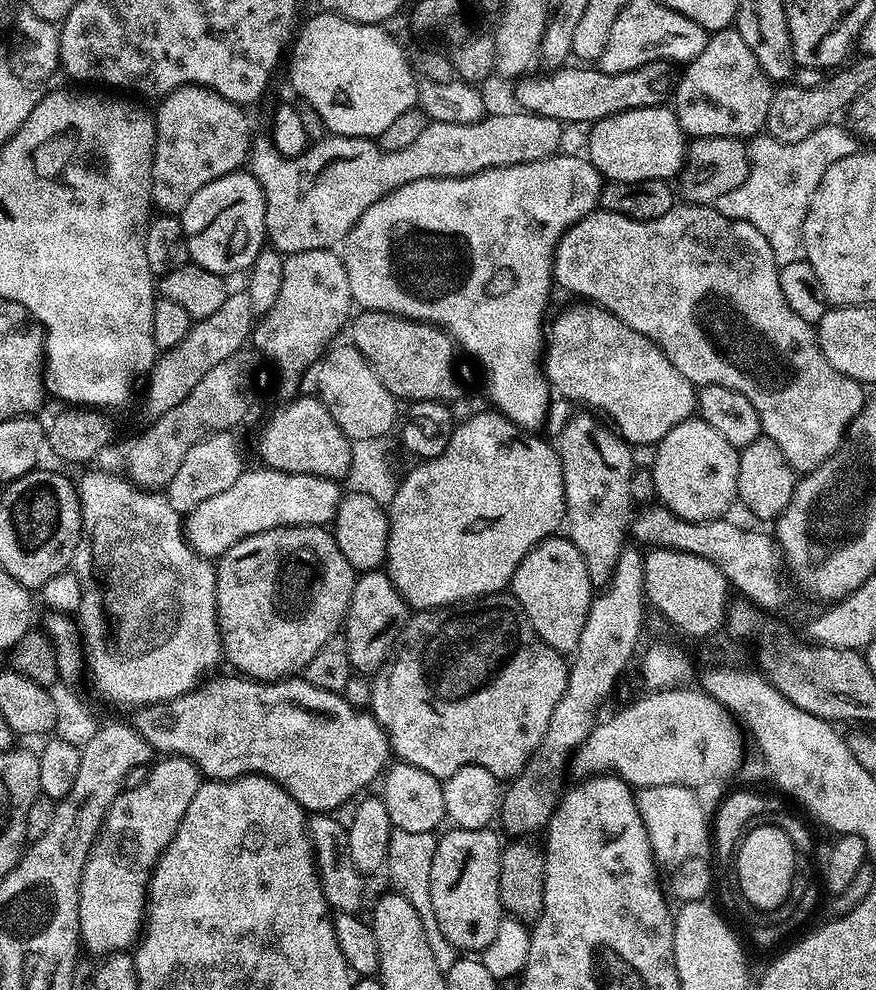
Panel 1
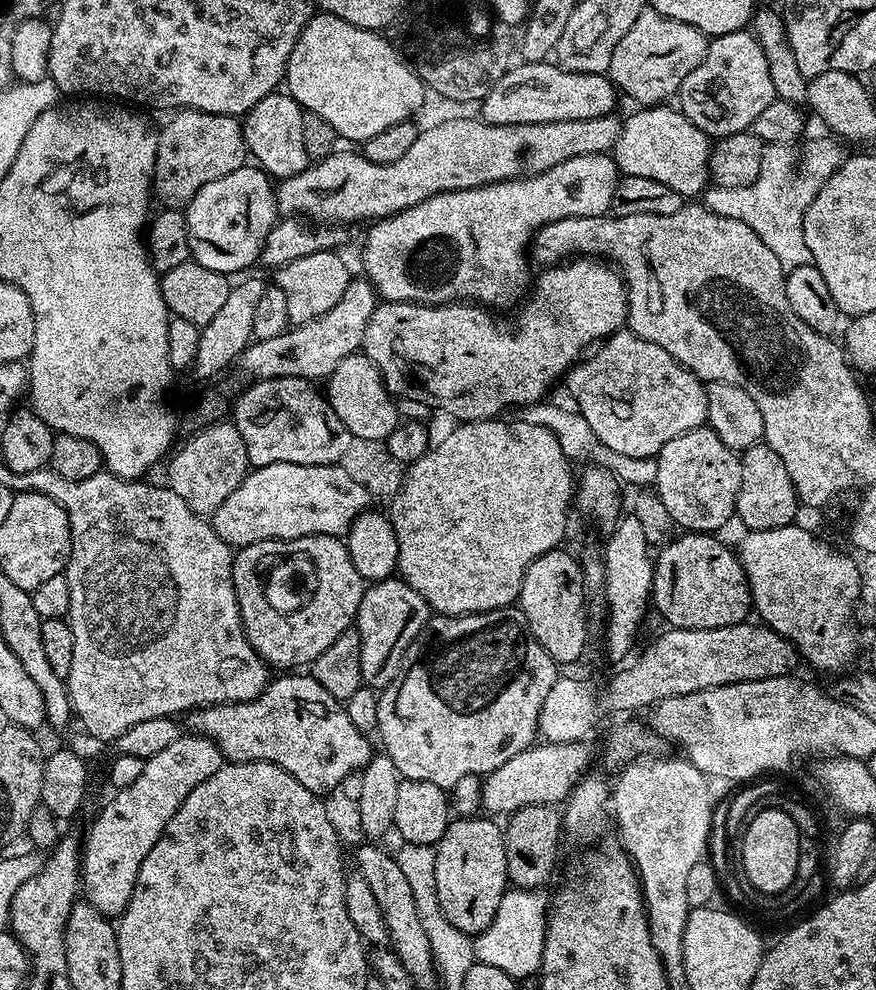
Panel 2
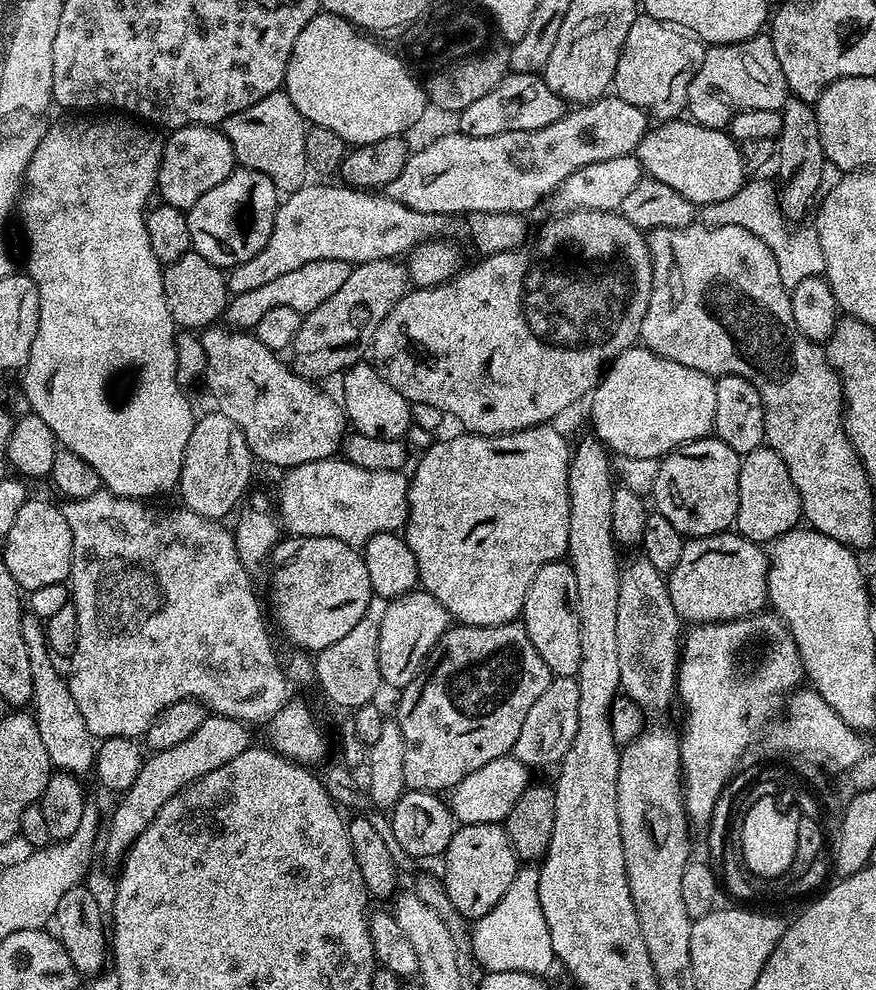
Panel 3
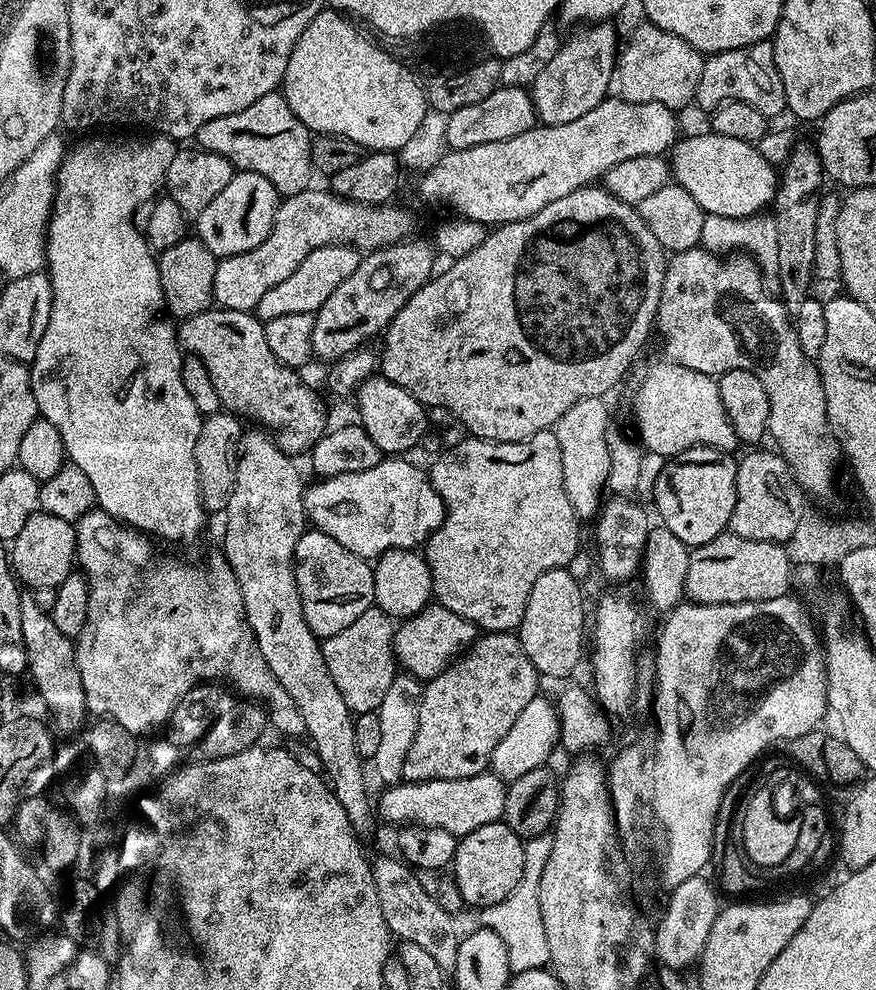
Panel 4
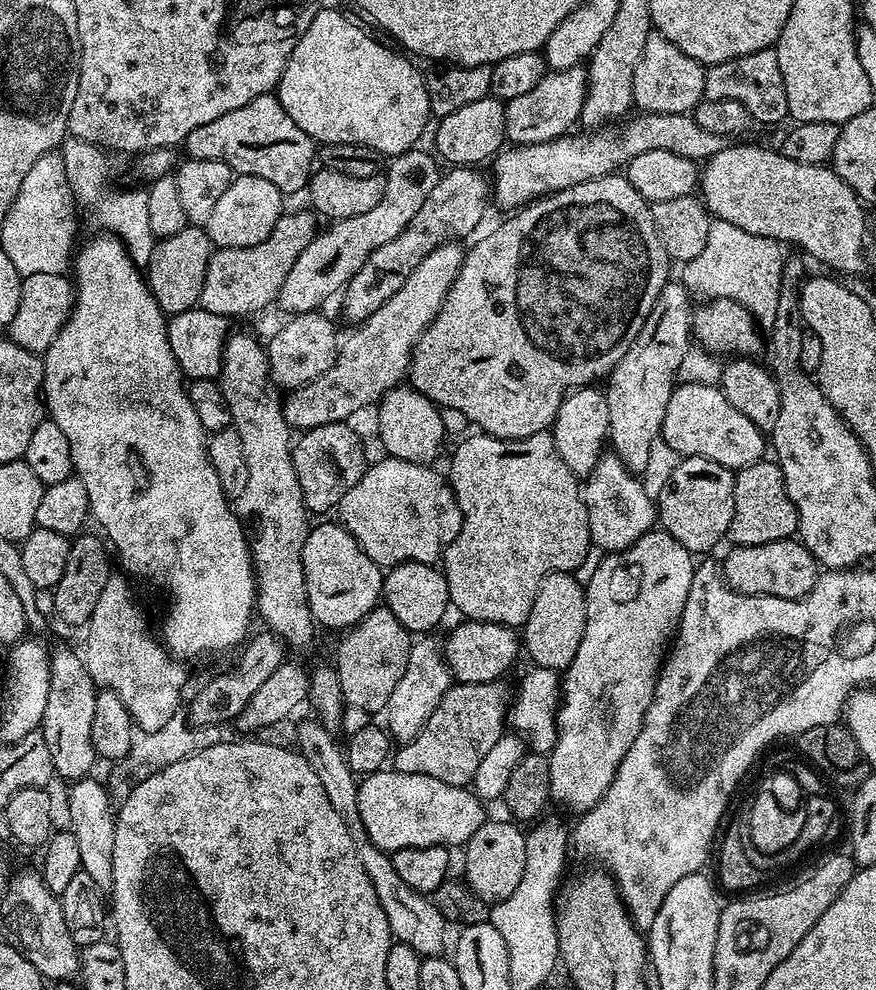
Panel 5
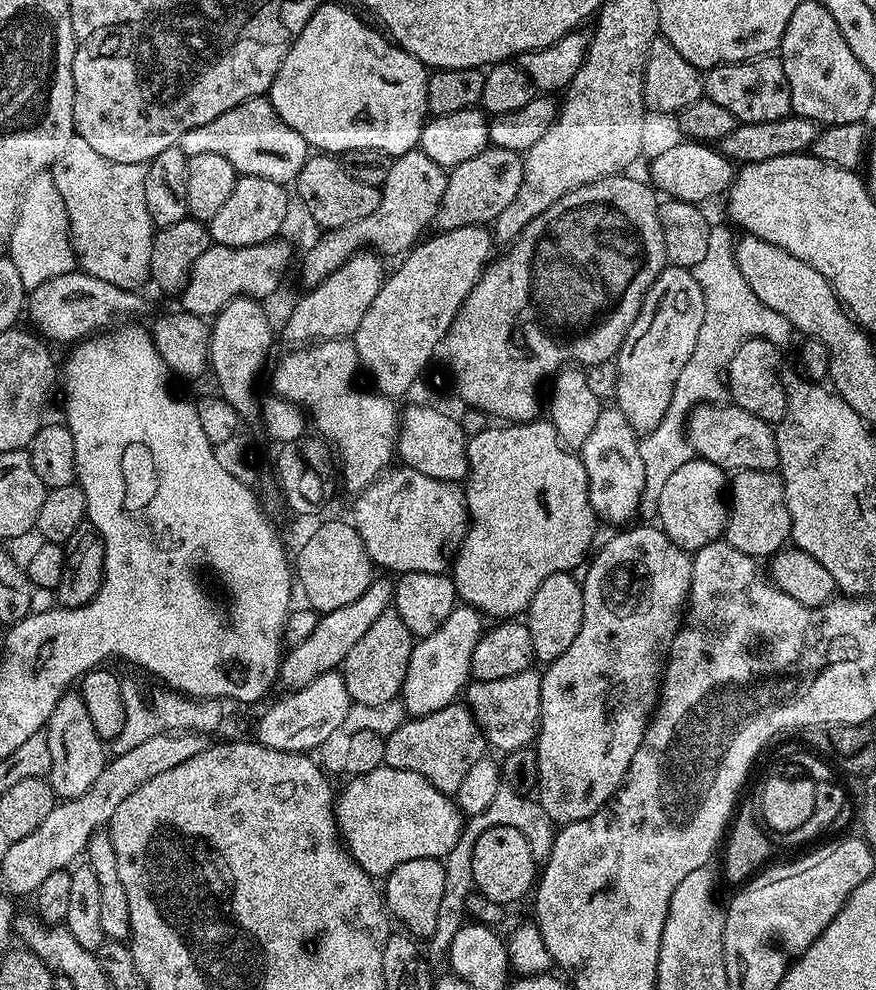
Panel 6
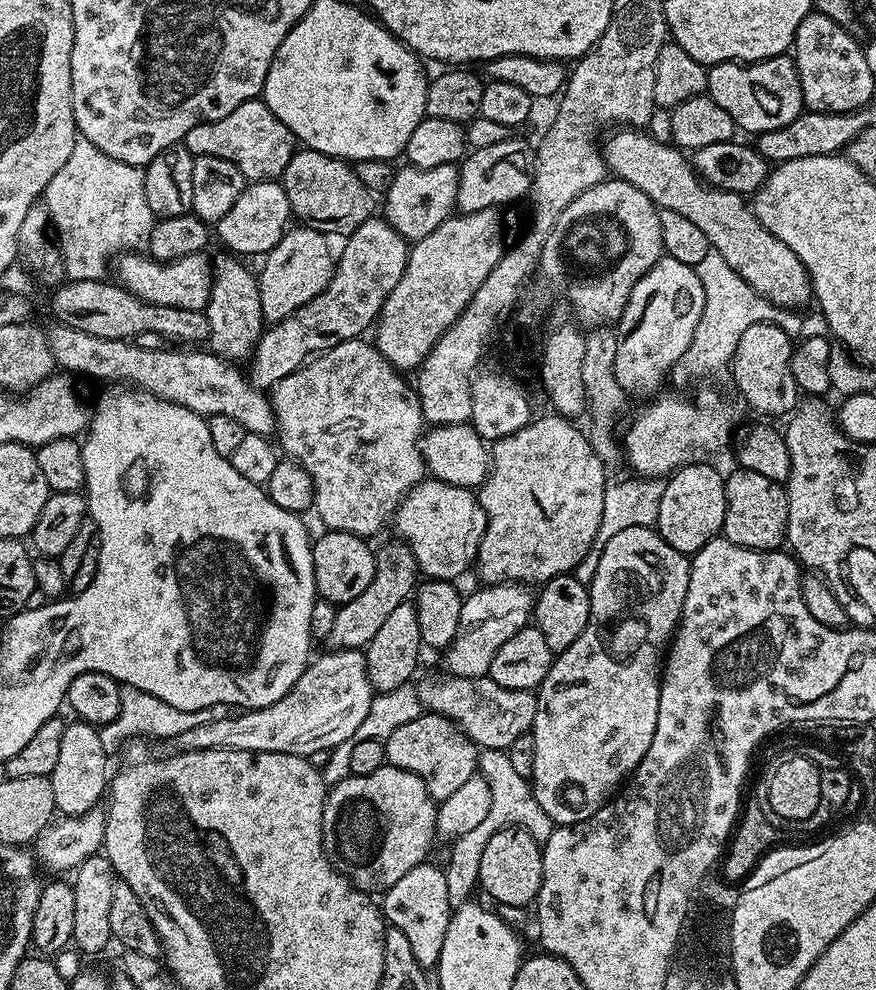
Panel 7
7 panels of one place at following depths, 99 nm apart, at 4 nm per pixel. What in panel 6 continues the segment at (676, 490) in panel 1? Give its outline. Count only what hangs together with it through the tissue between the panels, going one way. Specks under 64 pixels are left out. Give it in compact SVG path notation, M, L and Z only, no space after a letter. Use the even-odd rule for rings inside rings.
M694 458L670 474L662 490L662 498L658 498L655 515L660 516L658 524L663 532L677 546L691 554L723 537L724 528L728 525L728 505L725 469L709 460Z

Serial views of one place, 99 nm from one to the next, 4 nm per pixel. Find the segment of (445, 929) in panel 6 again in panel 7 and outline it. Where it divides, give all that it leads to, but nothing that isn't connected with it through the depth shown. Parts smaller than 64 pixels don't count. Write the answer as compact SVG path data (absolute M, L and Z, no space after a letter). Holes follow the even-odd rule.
M485 748L478 756L478 772L486 778L486 786L490 786L490 814L482 826L470 830L470 834L459 837L448 856L448 864L444 868L446 874L446 891L450 893L453 909L461 908L463 904L473 899L472 891L477 891L480 883L480 859L482 850L486 850L486 842L498 834L503 828L525 828L534 839L544 845L550 838L554 823L549 814L539 806L532 792L529 777L514 771L507 751L503 748Z

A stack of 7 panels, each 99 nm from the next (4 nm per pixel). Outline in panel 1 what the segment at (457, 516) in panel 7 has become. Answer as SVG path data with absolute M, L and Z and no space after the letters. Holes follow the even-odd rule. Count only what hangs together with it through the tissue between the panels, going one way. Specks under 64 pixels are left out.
M256 466L256 469L245 470L230 486L230 490L222 490L222 494L214 494L214 498L208 498L202 502L193 512L187 513L184 520L184 535L188 538L188 544L200 556L205 558L219 558L225 556L242 538L250 538L254 534L262 534L266 530L275 528L319 528L328 526L336 519L336 511L342 497L341 485L334 480L327 480L321 476L312 474L290 474L279 472L273 468Z

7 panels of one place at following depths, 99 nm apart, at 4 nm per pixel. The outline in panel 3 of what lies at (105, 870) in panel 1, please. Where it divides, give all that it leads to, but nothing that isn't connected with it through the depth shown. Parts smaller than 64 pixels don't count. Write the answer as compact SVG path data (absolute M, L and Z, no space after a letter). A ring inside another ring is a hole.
M215 714L205 715L202 726L190 734L190 738L185 738L178 742L178 746L170 746L170 750L152 752L143 761L141 770L130 786L119 797L116 809L112 812L112 817L107 817L106 832L108 837L103 837L102 852L110 859L119 861L124 853L132 847L132 843L140 837L140 832L150 826L150 822L186 786L193 784L198 778L210 774L210 770L218 770L218 766L226 766L226 762L238 758L250 746L248 740L249 725L242 720L235 720L229 716L217 716Z

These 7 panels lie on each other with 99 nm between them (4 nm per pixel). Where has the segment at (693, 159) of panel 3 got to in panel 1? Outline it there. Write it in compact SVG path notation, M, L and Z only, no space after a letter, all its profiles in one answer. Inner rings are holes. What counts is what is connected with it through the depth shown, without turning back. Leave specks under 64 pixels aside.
M668 106L631 108L591 125L586 155L605 181L675 181L684 169L686 134L680 128L675 111Z

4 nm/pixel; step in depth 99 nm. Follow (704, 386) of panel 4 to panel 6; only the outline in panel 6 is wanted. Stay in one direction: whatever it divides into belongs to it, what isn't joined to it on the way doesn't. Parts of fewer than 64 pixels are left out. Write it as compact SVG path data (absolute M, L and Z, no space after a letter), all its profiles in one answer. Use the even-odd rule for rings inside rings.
M731 402L697 404L688 415L686 435L697 457L717 464L729 473L735 474L746 470L776 472L779 469L775 427L767 424L762 418L754 418L754 414L737 408Z

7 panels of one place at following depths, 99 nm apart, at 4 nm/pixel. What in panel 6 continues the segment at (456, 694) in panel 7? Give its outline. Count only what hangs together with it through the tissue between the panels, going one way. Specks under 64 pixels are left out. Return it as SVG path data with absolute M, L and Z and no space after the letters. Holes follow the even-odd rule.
M529 670L522 674L514 674L510 678L497 680L473 679L467 685L466 707L484 732L484 739L489 745L497 748L500 754L513 752L519 748L527 748L537 739L542 710L541 673Z

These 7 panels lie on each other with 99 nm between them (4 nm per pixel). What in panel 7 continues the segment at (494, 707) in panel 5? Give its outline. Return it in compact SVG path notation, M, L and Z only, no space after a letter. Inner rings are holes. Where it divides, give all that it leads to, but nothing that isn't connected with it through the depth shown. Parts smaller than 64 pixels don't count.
M425 711L412 722L399 724L384 741L385 761L393 768L418 774L426 782L426 790L439 802L450 798L466 782L477 775L478 749L476 744L452 720L437 712Z

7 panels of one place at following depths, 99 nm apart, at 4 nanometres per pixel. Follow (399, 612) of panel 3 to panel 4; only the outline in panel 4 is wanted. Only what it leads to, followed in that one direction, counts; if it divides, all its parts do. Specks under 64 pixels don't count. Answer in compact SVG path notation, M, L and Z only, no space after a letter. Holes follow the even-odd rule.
M433 603L418 614L408 617L397 627L394 638L396 663L409 676L416 677L420 682L427 682L434 679L443 668L447 668L461 655L462 650L471 648L477 639L476 625L454 614L454 610L446 610L440 604Z

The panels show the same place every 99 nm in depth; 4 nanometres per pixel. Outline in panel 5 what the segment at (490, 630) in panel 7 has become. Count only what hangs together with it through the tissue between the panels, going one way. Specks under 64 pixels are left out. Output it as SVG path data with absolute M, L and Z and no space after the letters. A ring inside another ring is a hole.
M424 636L413 643L406 672L396 685L384 711L384 718L388 722L386 731L393 741L400 744L410 743L420 733L422 726L426 726L438 702L452 685L451 672L444 661L441 645L438 640L436 642L432 638Z

